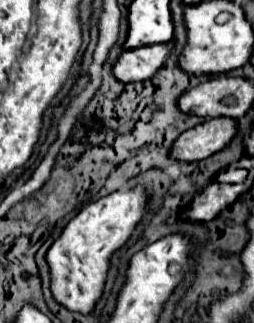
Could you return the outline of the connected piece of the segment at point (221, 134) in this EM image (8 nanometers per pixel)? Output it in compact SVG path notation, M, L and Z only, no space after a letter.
M211 118L185 130L173 144L169 156L181 162L197 162L223 150L235 136L237 124L231 118Z

